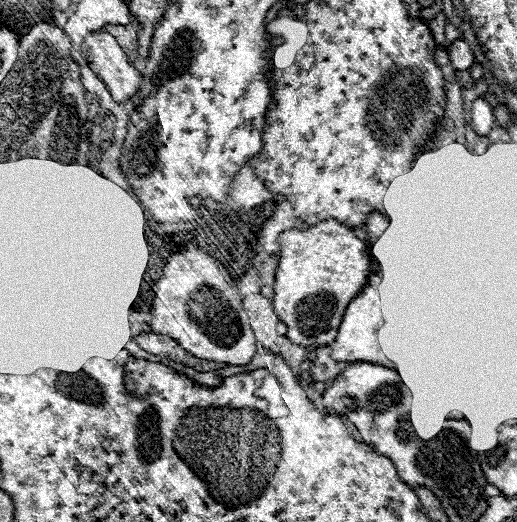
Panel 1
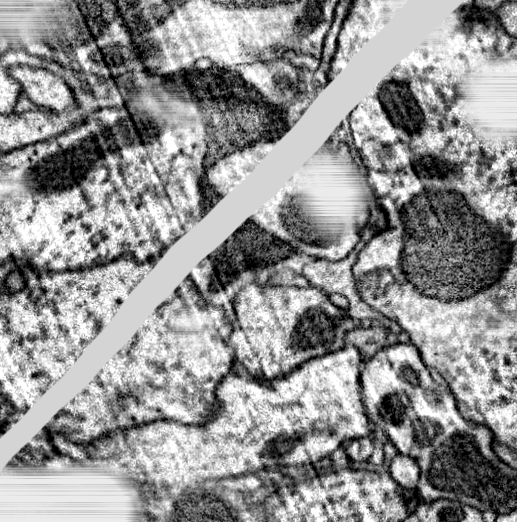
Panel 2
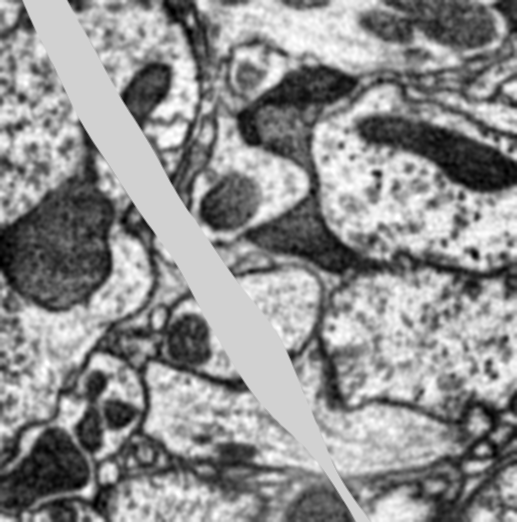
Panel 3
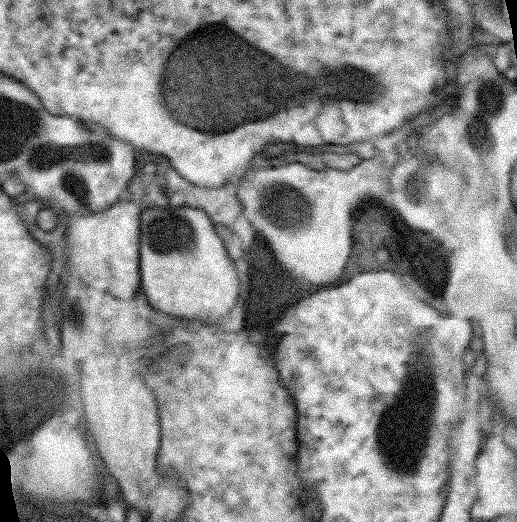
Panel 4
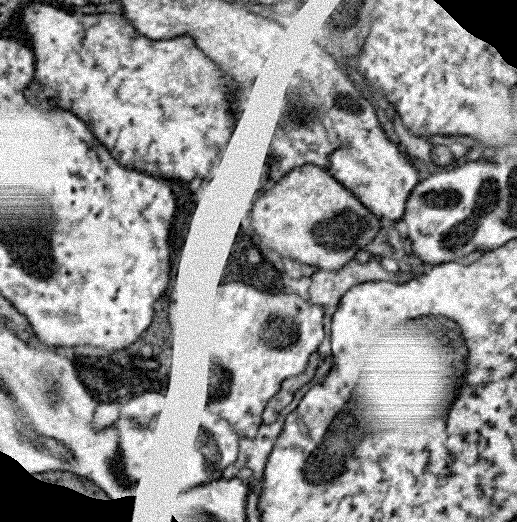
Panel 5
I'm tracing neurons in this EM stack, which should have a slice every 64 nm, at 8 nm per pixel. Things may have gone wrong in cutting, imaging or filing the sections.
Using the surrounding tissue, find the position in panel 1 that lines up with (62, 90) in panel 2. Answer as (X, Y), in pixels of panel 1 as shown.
(106, 69)

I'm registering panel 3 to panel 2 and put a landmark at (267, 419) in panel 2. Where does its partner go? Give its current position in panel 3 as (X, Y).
(238, 422)

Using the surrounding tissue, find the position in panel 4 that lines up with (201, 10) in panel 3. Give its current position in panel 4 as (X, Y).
(454, 119)

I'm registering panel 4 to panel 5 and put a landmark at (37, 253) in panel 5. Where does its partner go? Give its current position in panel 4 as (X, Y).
(415, 401)

